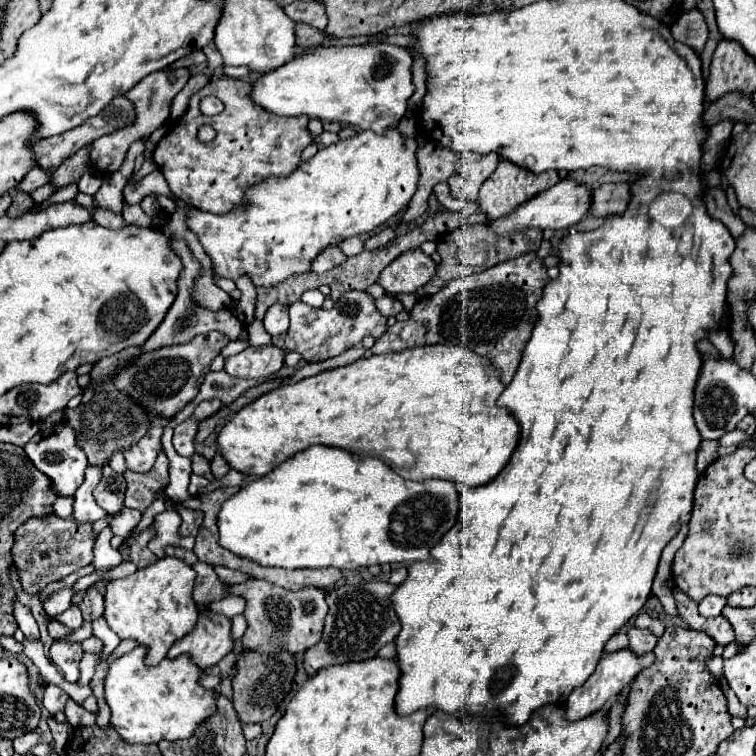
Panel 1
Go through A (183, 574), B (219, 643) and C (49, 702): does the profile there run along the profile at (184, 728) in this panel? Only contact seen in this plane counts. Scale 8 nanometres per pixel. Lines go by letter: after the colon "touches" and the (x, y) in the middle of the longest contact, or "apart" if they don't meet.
A: touches (144, 658)
B: touches (190, 661)
C: apart

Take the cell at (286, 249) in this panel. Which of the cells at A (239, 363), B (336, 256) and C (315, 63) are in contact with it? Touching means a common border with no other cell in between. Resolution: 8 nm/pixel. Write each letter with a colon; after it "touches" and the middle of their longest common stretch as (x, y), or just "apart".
A: apart
B: touches (320, 253)
C: touches (377, 133)

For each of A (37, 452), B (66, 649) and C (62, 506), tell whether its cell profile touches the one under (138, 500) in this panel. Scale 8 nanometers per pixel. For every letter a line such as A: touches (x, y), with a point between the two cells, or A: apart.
A: apart
B: apart
C: apart

